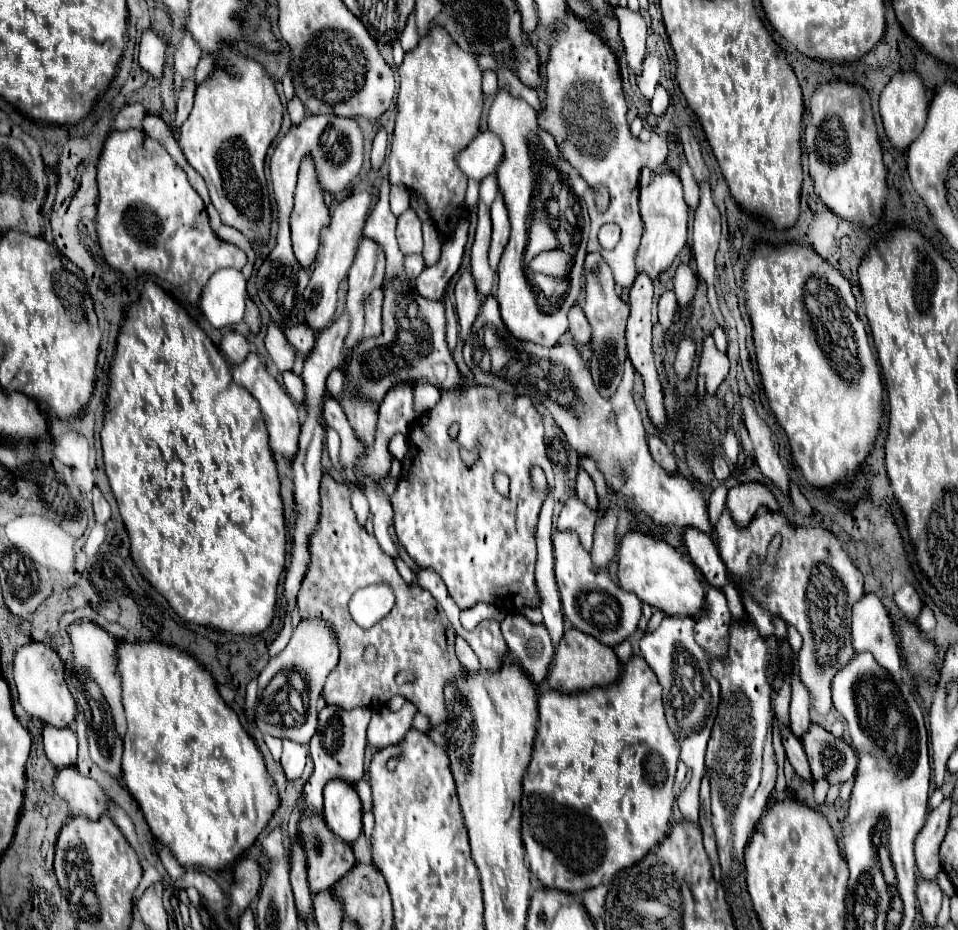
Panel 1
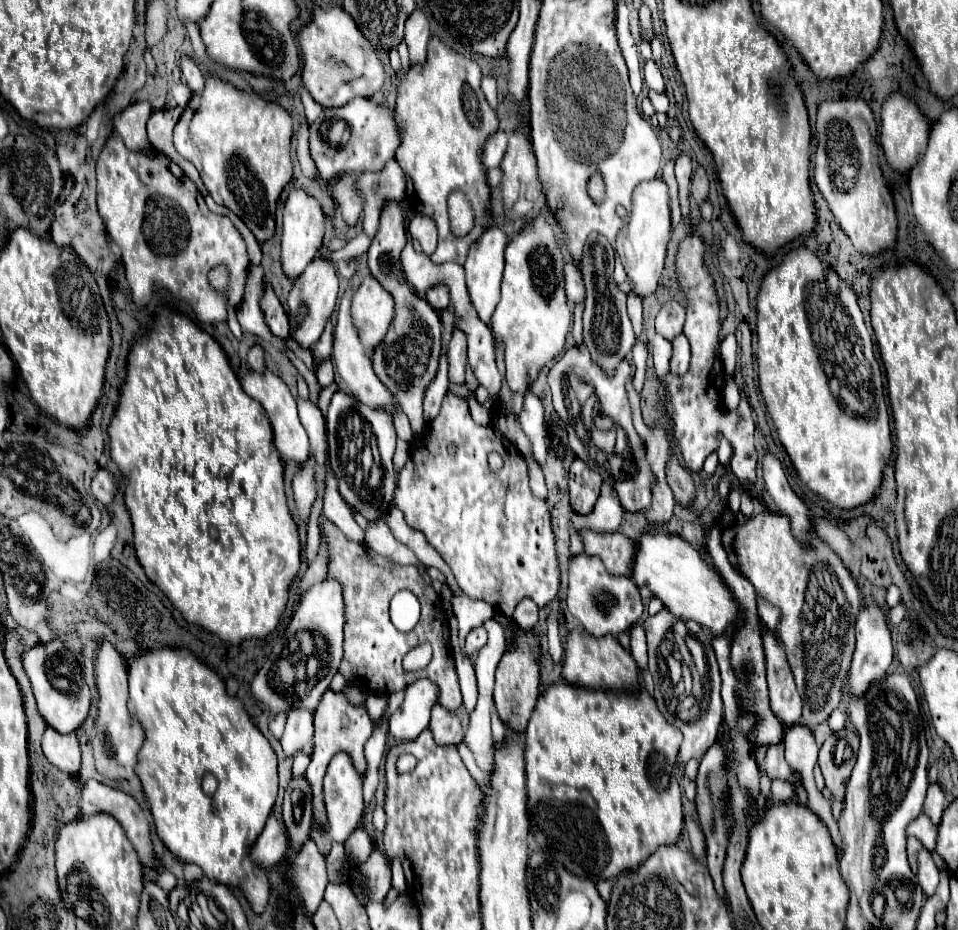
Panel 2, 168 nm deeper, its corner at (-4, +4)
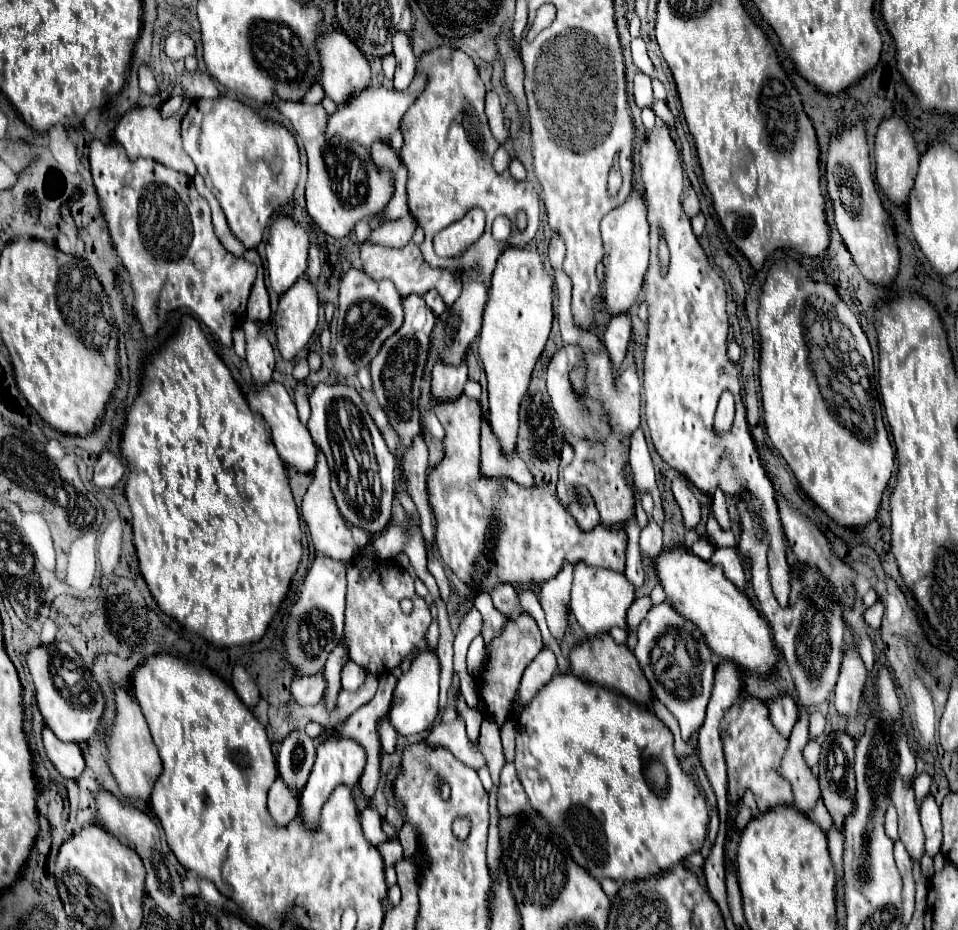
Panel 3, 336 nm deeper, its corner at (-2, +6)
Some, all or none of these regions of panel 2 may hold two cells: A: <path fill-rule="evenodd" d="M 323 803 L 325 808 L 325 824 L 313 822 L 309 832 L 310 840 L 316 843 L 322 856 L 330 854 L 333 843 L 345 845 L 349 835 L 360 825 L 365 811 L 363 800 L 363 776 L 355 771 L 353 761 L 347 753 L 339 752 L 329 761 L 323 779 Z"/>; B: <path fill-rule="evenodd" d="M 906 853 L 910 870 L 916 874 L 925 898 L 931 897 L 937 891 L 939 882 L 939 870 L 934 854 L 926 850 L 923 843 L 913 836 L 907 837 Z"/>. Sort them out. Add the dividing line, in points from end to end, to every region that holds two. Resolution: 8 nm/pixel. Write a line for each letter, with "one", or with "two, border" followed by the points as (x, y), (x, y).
A: one
B: two, border (923, 848), (917, 852), (916, 874)

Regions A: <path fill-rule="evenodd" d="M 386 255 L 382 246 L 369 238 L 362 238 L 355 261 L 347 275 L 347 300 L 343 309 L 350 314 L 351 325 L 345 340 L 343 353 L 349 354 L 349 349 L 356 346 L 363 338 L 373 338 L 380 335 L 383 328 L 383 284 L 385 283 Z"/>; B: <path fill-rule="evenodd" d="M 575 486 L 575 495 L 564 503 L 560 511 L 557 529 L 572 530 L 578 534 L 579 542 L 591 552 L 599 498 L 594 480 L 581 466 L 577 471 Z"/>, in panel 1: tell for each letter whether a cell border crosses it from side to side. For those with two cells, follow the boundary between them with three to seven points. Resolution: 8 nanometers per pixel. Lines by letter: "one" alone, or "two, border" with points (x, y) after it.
A: two, border (382, 288), (378, 287), (375, 289), (363, 302), (363, 337)
B: two, border (575, 495), (586, 504), (596, 511)

